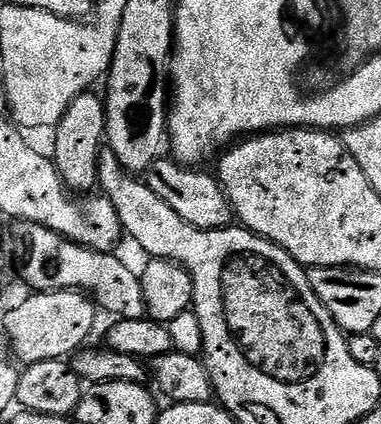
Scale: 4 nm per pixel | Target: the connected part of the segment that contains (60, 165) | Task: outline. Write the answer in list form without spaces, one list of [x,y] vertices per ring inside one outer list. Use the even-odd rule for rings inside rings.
[[[90,90],[75,102],[63,114],[63,118],[57,123],[53,140],[52,159],[57,166],[57,172],[61,175],[61,181],[73,194],[89,194],[97,188],[97,171],[103,155],[103,145],[106,143],[105,134],[105,106],[100,95]]]

